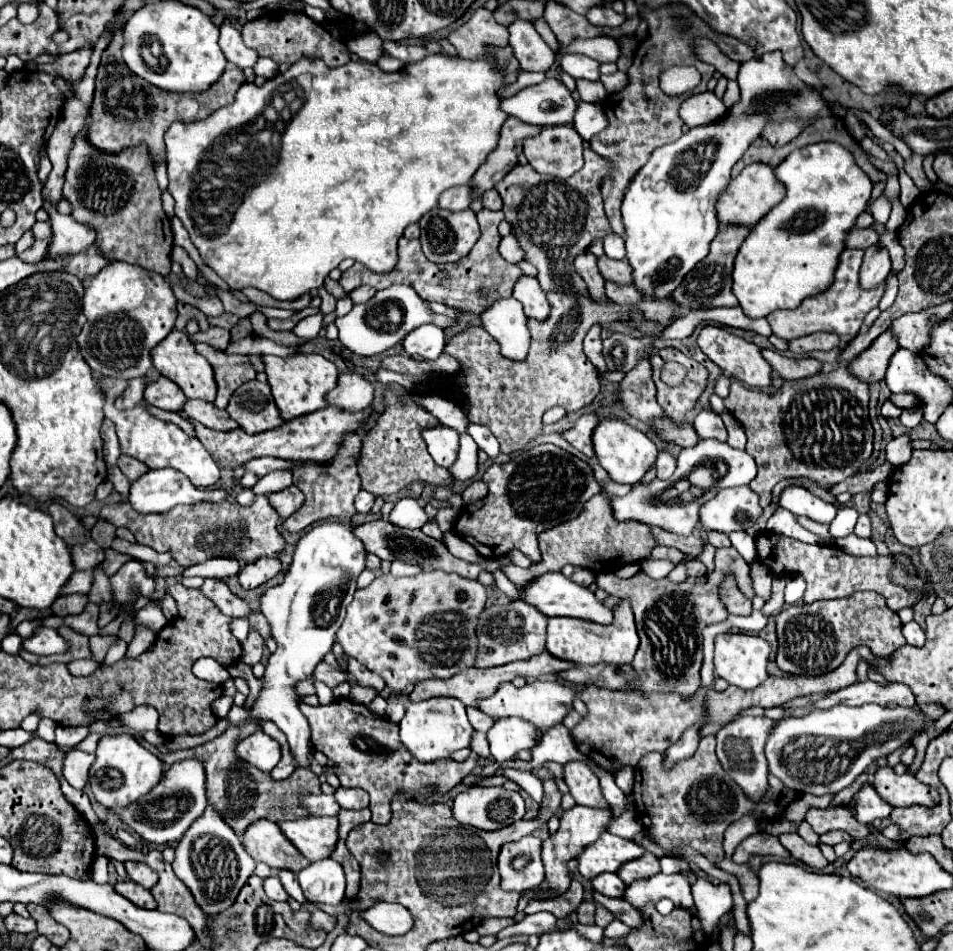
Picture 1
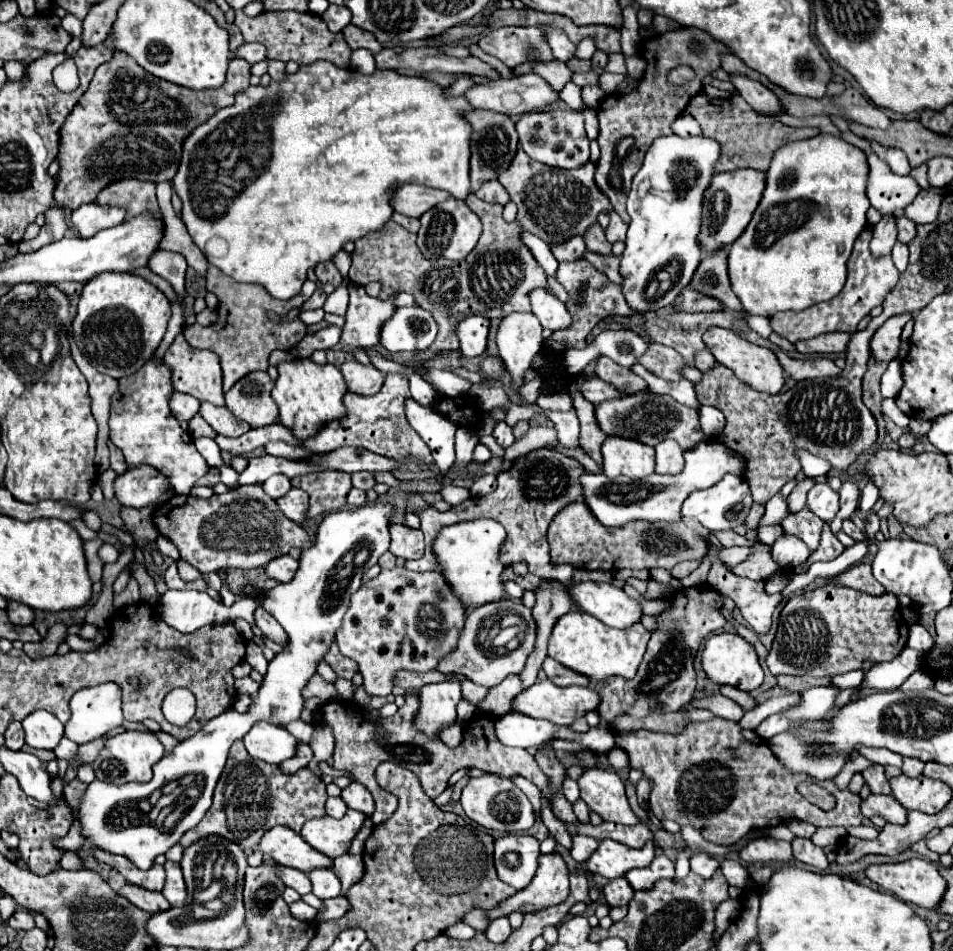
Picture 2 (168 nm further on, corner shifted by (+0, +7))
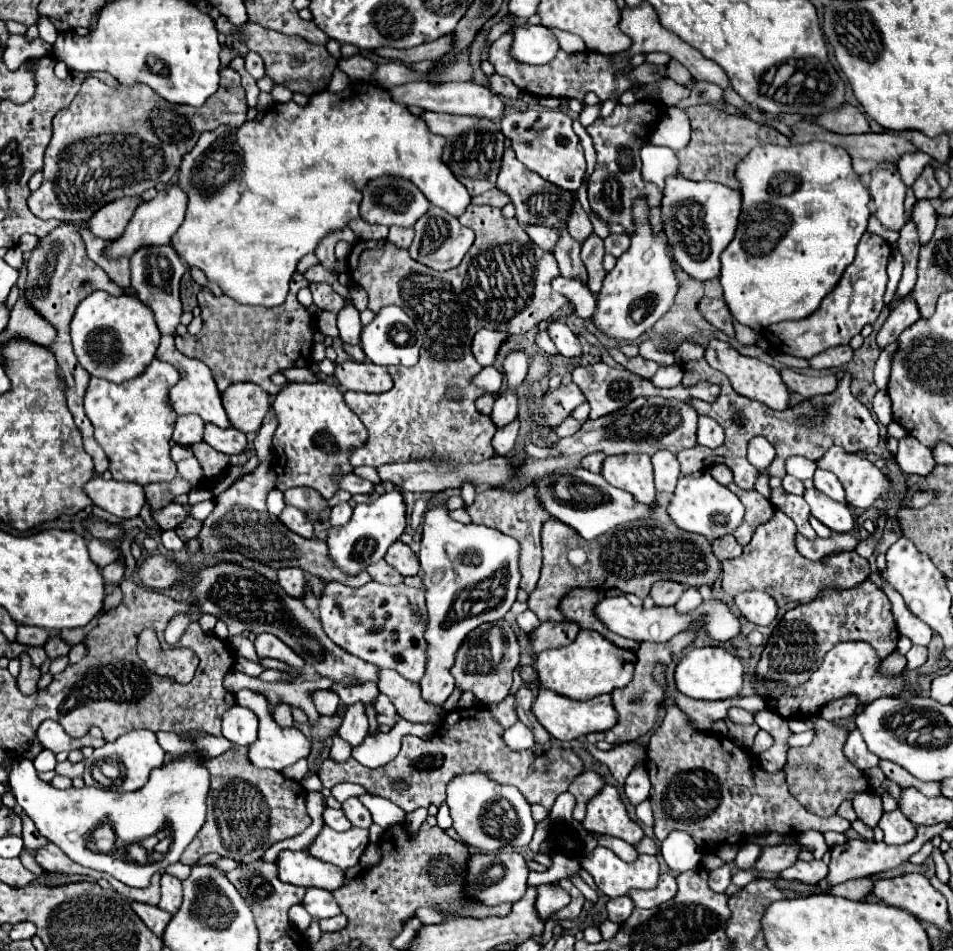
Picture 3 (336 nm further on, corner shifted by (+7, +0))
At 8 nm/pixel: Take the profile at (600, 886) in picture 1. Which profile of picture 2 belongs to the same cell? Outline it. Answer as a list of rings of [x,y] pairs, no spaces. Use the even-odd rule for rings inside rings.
[[[617,877],[617,879],[611,879],[605,887],[603,887],[603,895],[607,899],[607,903],[611,907],[617,907],[617,905],[627,905],[633,897],[633,889],[631,885],[625,881],[625,877]]]

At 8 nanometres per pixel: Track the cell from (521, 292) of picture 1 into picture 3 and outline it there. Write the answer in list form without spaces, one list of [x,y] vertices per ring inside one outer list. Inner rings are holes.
[[[562,320],[552,322],[548,326],[548,332],[550,332],[550,338],[554,340],[554,344],[556,344],[556,348],[558,348],[558,352],[562,356],[566,356],[566,358],[582,358],[584,352],[582,352],[582,344],[580,344],[578,336]]]

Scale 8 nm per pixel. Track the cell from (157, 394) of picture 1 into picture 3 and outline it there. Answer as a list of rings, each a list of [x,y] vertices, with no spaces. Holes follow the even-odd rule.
[[[180,416],[172,440],[180,446],[194,446],[204,440],[204,422],[200,416]]]

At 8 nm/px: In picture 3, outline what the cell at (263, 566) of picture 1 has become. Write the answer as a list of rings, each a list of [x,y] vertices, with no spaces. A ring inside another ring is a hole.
[[[282,568],[282,570],[278,570],[278,582],[294,598],[302,598],[308,592],[306,574],[300,568]]]

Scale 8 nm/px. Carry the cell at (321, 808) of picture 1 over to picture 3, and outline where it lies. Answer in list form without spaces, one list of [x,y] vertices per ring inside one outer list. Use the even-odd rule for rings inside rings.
[[[326,808],[324,810],[324,824],[334,828],[334,830],[338,830],[338,832],[346,832],[348,828],[352,828],[352,824],[344,816],[344,812],[342,810],[334,810],[334,808]]]

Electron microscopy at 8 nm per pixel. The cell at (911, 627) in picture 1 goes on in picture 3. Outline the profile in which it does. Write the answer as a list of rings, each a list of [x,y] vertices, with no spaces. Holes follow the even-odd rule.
[[[912,646],[912,648],[908,650],[906,658],[908,658],[906,670],[916,670],[916,668],[920,668],[920,666],[926,662],[926,648],[922,648],[922,646]]]

